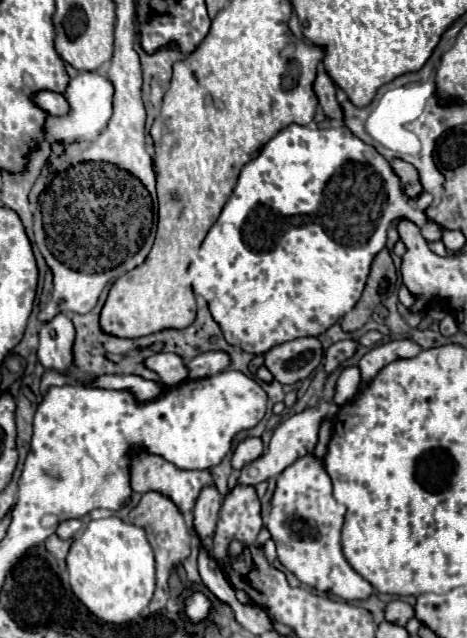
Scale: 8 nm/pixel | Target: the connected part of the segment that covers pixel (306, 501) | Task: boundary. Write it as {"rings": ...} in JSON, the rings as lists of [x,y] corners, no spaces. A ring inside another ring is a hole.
{"rings":[[[305,455],[279,475],[265,525],[277,545],[279,561],[295,573],[303,585],[323,593],[333,593],[345,601],[367,599],[373,587],[353,571],[341,551],[339,535],[343,515],[345,507],[333,499],[331,479],[323,469],[323,463],[313,455]]]}

